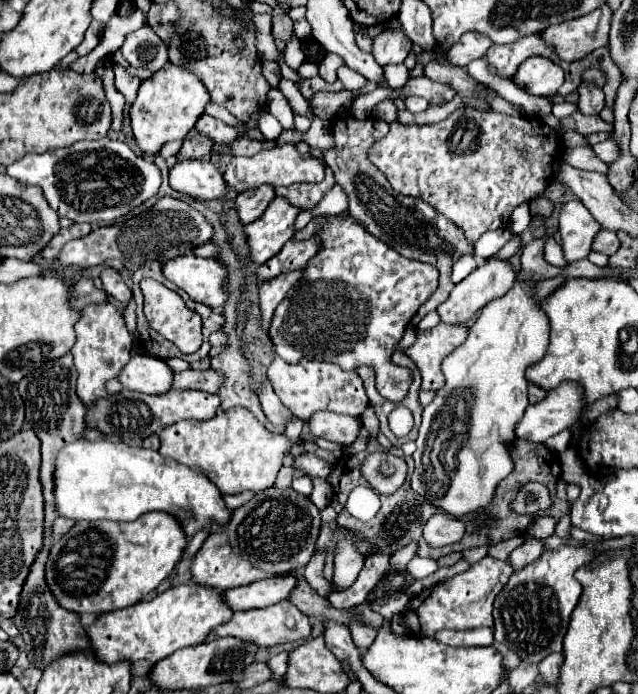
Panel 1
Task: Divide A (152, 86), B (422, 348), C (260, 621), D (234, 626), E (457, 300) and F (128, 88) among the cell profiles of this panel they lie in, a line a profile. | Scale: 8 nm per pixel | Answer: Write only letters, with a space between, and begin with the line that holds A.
A
B
C D
E
F

